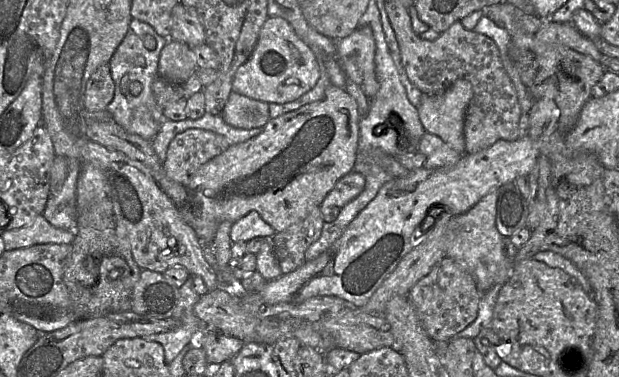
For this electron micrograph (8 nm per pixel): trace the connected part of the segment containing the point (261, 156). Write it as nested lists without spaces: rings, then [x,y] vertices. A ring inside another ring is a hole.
[[[330,84],[327,87],[325,96],[322,100],[309,103],[297,110],[285,113],[277,118],[269,119],[260,134],[250,138],[249,140],[228,147],[192,174],[187,184],[184,185],[189,194],[188,203],[183,207],[179,207],[183,218],[192,226],[193,229],[195,228],[197,230],[199,237],[206,241],[213,241],[217,228],[221,222],[230,221],[233,223],[251,211],[258,212],[262,219],[274,229],[275,233],[281,232],[291,225],[305,219],[314,208],[321,205],[324,198],[333,189],[337,181],[353,171],[358,154],[360,118],[361,115],[358,111],[358,106],[355,99],[347,92],[345,88]]]

